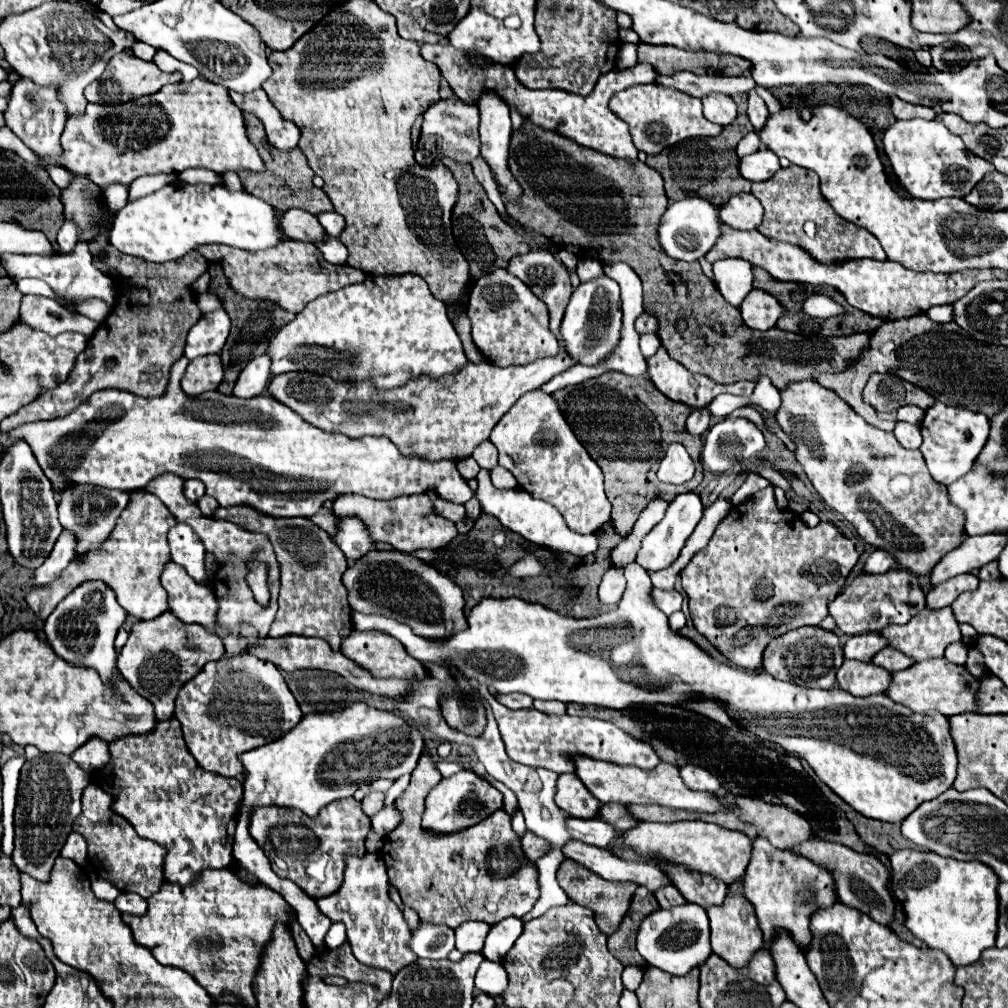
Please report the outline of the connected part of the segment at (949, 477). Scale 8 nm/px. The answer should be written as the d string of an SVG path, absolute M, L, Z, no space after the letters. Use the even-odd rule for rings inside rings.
M935 402L927 410L927 414L921 422L923 444L919 448L925 456L931 476L937 482L949 486L951 482L961 478L965 472L969 472L971 466L975 464L981 448L985 446L985 440L989 440L989 432L991 432L991 424L989 424L987 416L969 412L965 408L953 408L953 406Z

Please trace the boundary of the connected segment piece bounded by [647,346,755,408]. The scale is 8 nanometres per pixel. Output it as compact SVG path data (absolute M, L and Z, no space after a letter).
M661 346L659 352L651 358L647 358L647 364L649 364L649 374L653 378L653 384L671 400L677 400L677 402L683 402L687 406L695 406L695 408L705 408L717 394L723 394L723 392L729 392L729 394L739 394L739 396L751 396L753 388L755 388L755 382L749 382L749 380L739 380L735 384L717 384L713 382L709 376L703 376L703 374L693 374L689 372L683 364L679 364L677 360L673 360L667 350Z

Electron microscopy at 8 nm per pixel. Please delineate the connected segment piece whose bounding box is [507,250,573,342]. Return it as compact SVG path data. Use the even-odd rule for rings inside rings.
M529 250L527 254L517 254L509 260L507 264L507 270L521 278L537 298L541 298L547 308L549 308L549 314L551 314L551 330L553 334L559 338L561 342L561 336L559 336L559 324L561 324L561 318L563 318L563 312L569 304L569 298L573 294L573 286L571 286L571 280L569 280L569 274L567 274L567 268L553 256L553 254L547 254L547 252L541 252L541 250Z

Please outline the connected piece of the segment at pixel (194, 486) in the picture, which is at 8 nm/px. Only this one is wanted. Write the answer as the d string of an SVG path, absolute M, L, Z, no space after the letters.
M187 480L185 488L183 488L183 494L185 494L187 500L197 502L205 494L205 486L203 486L201 480Z

